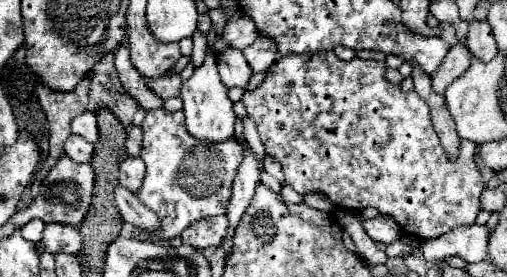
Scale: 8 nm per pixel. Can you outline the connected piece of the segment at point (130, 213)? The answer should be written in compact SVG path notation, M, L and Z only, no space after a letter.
M117 185L115 201L117 201L117 207L123 213L123 219L127 223L141 227L141 229L153 229L153 211L141 209L141 203L137 203L135 195L127 187Z

